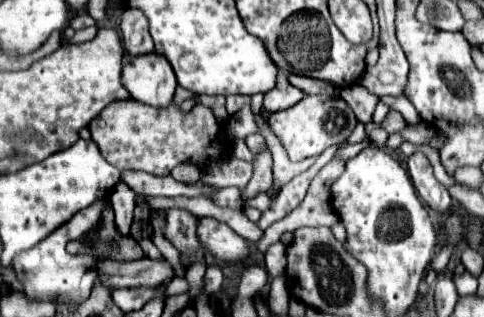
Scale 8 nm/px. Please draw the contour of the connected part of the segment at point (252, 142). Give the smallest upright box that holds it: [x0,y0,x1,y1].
[245,133,268,154]

